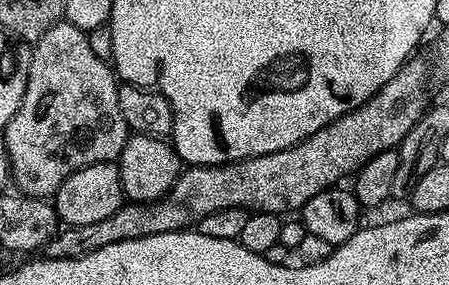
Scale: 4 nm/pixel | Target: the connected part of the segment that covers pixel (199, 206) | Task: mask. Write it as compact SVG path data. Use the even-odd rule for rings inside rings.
M416 58L408 59L403 69L381 90L372 100L366 100L360 108L354 108L349 114L337 118L331 124L326 124L317 134L305 138L299 144L289 146L285 150L277 150L273 154L261 154L248 160L234 160L231 164L196 164L187 166L179 173L175 185L159 200L149 204L125 202L109 218L102 222L89 222L89 226L60 227L59 232L51 239L45 249L46 255L53 260L61 258L81 258L85 254L93 254L93 250L101 250L101 246L113 246L117 242L129 242L133 238L145 238L153 234L166 232L181 232L194 229L209 214L217 210L230 208L246 208L251 212L277 212L291 214L301 210L313 194L321 194L321 190L336 187L340 182L358 172L359 167L369 158L381 154L385 150L395 148L409 134L411 127L422 118L429 107L427 101L427 84L423 81L423 64Z

